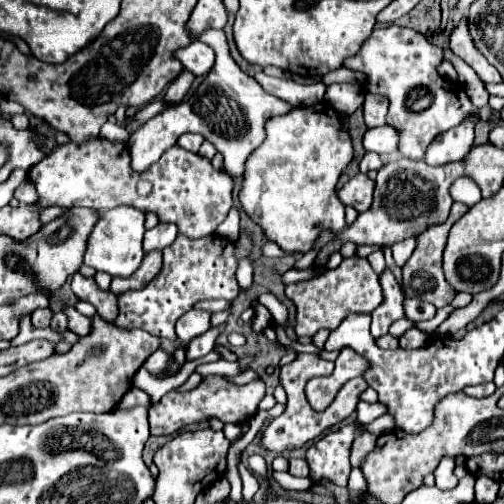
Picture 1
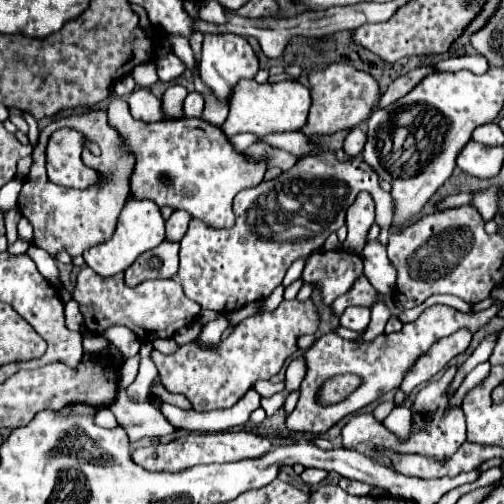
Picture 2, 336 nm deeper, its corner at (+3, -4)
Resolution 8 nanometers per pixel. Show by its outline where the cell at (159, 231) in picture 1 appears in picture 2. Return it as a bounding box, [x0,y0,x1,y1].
[166,211,192,241]

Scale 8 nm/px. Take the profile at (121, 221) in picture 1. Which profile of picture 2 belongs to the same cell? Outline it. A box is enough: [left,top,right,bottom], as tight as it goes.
[82,199,166,277]

